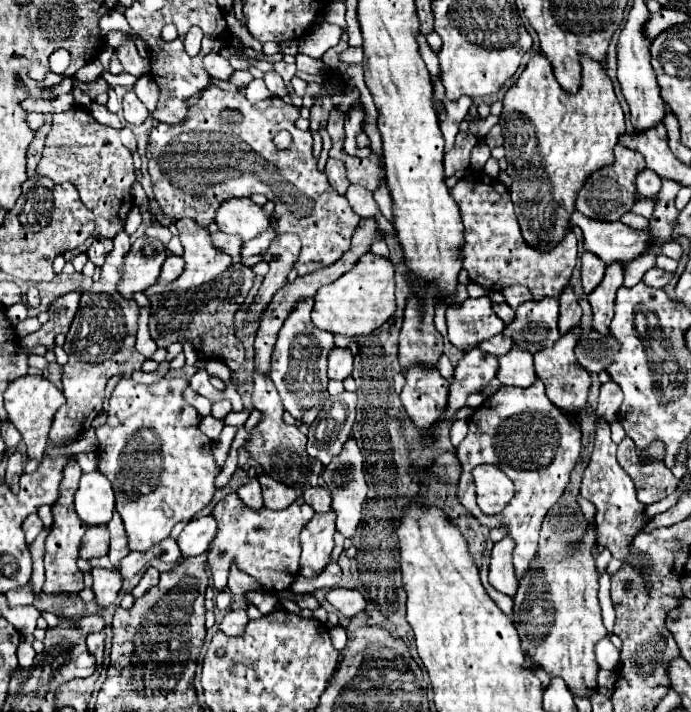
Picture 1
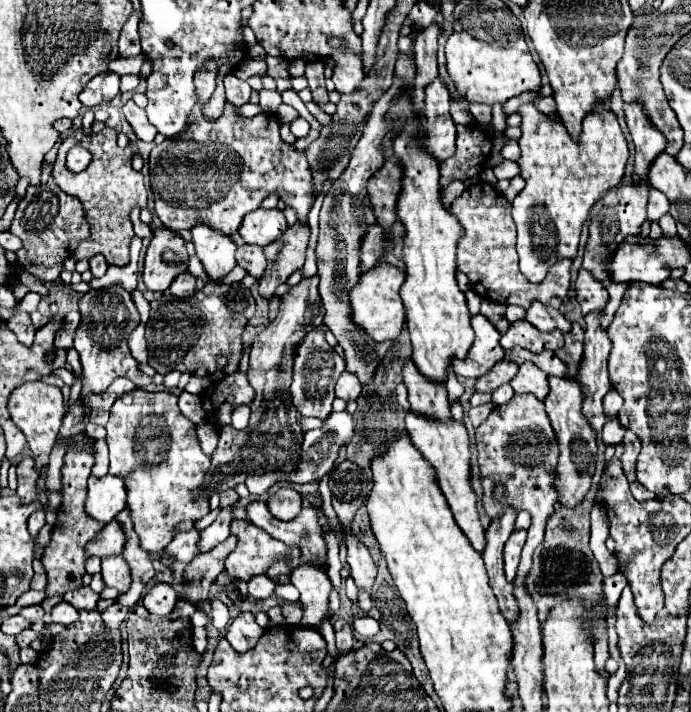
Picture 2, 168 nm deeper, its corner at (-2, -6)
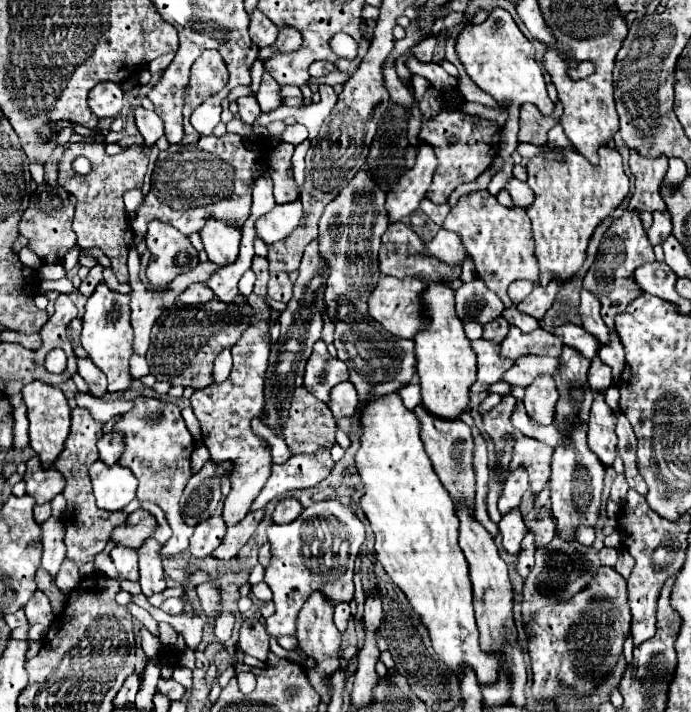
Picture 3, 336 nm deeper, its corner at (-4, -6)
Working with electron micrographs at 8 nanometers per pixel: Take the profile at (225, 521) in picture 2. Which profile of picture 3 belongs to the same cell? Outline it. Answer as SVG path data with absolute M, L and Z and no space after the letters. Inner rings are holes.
M259 321L251 325L231 347L233 369L227 381L221 385L197 389L191 395L191 407L201 423L203 443L209 447L211 459L217 463L231 461L235 465L231 477L231 493L223 503L223 519L227 527L233 527L241 519L245 519L245 515L251 511L253 499L259 495L269 477L271 449L261 437L251 431L251 419L259 417L263 411L263 381L269 359L269 343L271 339L267 337L267 323Z

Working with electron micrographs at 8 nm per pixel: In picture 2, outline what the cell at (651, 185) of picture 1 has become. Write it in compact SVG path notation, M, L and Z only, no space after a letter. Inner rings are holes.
M651 189L649 191L649 205L647 205L647 219L649 221L659 221L667 211L669 211L667 197L661 195L661 191Z

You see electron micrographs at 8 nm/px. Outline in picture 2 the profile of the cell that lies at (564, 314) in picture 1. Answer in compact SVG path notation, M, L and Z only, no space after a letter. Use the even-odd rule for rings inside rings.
M573 323L573 329L565 335L565 345L561 349L557 349L555 355L569 367L565 379L575 379L579 361L583 357L583 329L577 323Z

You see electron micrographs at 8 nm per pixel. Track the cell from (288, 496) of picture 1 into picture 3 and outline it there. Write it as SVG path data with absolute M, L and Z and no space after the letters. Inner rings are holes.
M283 497L283 499L279 499L271 519L275 523L289 523L289 521L295 521L301 515L301 511L303 511L303 507L295 497Z

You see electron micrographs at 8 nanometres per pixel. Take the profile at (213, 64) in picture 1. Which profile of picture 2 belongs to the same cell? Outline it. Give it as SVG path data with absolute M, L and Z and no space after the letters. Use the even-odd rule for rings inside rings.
M227 75L223 79L225 83L225 91L227 91L227 101L235 107L241 107L245 103L249 103L249 97L251 97L251 87L247 81L235 77L235 75Z

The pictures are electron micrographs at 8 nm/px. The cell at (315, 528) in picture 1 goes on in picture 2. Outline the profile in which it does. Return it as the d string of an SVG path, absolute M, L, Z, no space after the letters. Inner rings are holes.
M303 565L291 573L291 583L301 593L299 603L303 607L303 619L299 625L319 629L323 619L331 617L329 613L331 581L327 577L327 571L315 565Z

